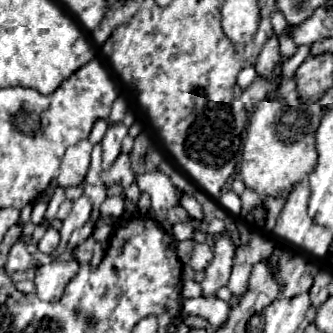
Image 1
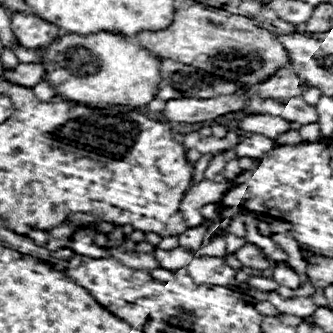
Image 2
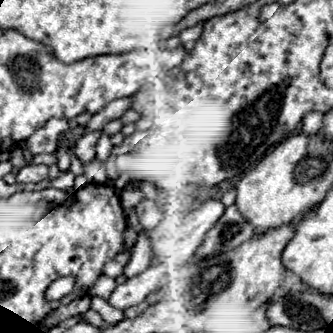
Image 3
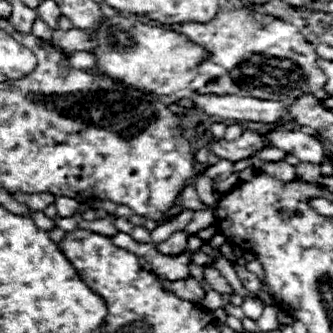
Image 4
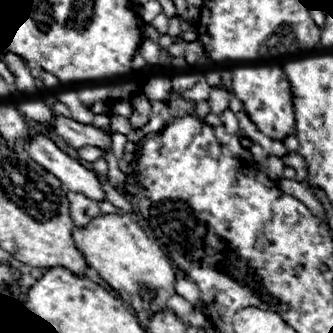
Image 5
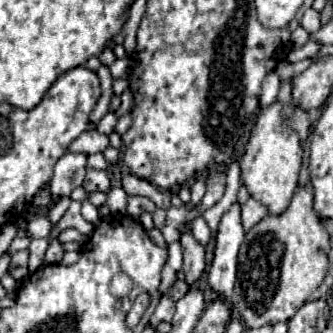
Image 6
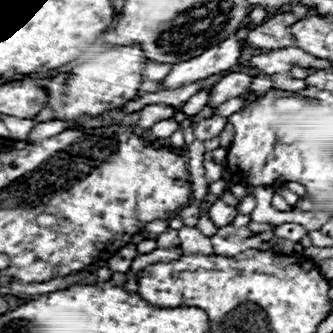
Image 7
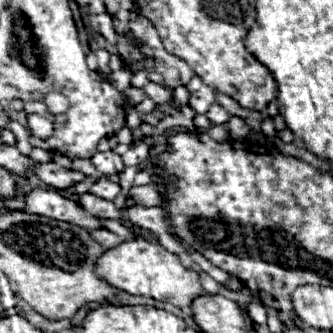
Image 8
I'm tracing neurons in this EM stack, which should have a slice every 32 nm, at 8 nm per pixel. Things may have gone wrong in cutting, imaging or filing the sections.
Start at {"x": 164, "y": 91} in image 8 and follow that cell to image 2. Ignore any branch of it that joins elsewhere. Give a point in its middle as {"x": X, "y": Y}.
{"x": 179, "y": 257}

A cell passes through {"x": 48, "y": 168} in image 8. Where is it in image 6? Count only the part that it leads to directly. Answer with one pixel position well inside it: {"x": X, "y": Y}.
{"x": 194, "y": 253}

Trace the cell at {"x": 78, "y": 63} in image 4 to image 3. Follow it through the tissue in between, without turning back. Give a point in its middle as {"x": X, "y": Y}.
{"x": 312, "y": 124}

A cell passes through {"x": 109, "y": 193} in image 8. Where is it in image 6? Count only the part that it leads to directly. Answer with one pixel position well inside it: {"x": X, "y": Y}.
{"x": 201, "y": 231}

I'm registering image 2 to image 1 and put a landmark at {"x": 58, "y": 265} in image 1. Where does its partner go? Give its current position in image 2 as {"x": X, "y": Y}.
{"x": 305, "y": 265}

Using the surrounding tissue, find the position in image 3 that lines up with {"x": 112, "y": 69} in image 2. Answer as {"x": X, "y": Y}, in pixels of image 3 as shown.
{"x": 286, "y": 185}

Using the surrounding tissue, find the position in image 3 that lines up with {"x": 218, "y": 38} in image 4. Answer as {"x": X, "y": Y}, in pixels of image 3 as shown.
{"x": 261, "y": 257}

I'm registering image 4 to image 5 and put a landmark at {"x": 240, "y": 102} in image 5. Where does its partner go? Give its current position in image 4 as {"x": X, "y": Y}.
{"x": 120, "y": 245}

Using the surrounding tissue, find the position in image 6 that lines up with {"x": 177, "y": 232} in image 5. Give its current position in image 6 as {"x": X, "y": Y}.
{"x": 228, "y": 119}

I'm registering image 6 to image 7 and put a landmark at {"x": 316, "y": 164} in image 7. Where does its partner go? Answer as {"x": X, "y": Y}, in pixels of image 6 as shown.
{"x": 78, "y": 287}

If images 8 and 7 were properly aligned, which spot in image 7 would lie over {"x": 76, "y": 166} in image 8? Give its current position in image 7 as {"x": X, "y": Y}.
{"x": 230, "y": 102}

